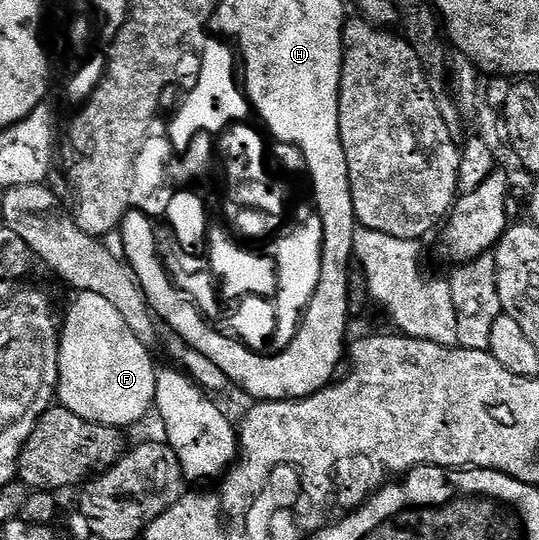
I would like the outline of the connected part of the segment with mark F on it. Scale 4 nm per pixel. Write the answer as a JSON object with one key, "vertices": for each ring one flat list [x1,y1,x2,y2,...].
{"vertices":[[76,292,68,313,62,316,60,328,60,382,58,385,59,407,78,414,78,418,86,418,95,424,105,424,111,428,128,430,147,412,153,411,156,402,157,365,152,365,149,345,138,342,134,338,134,330,126,326,122,314,106,298,89,292]]}

